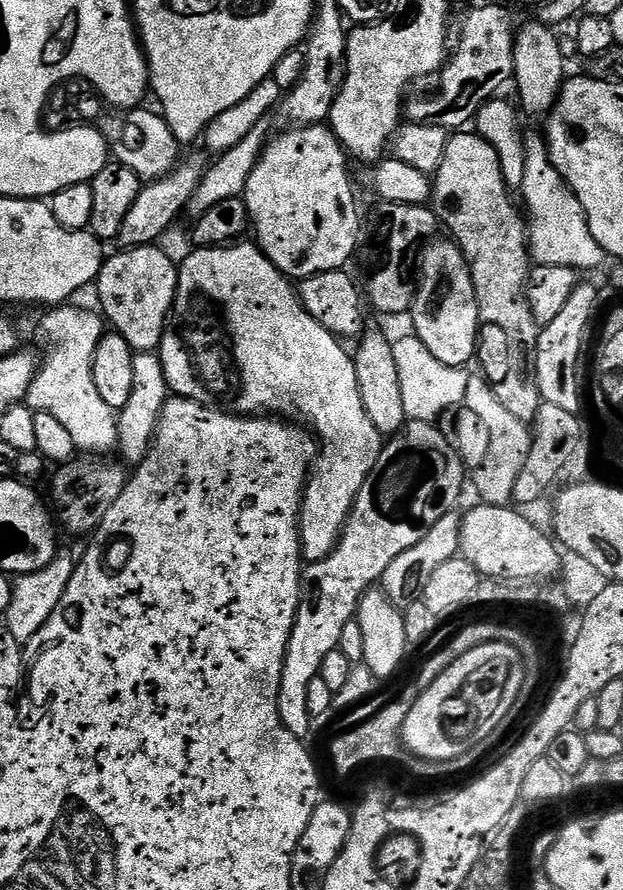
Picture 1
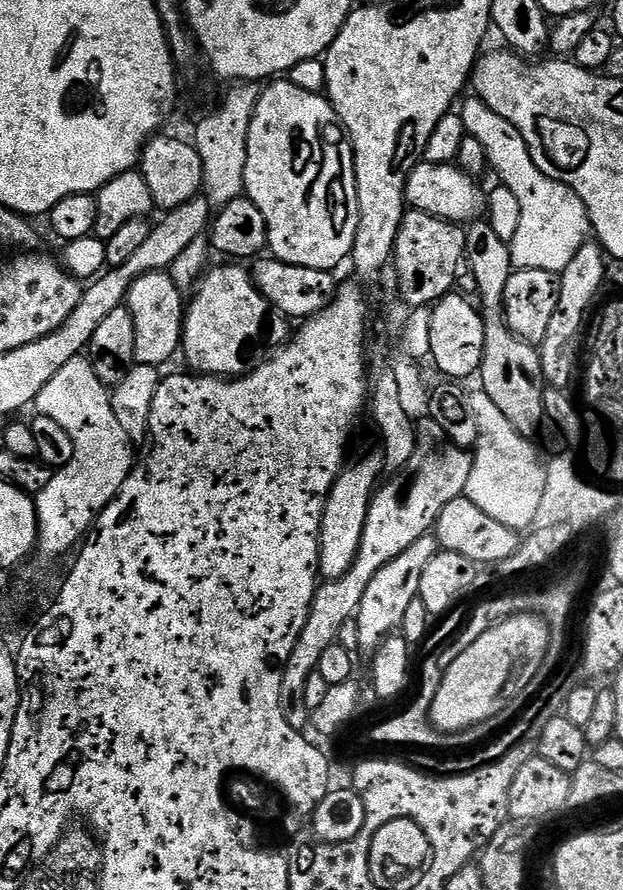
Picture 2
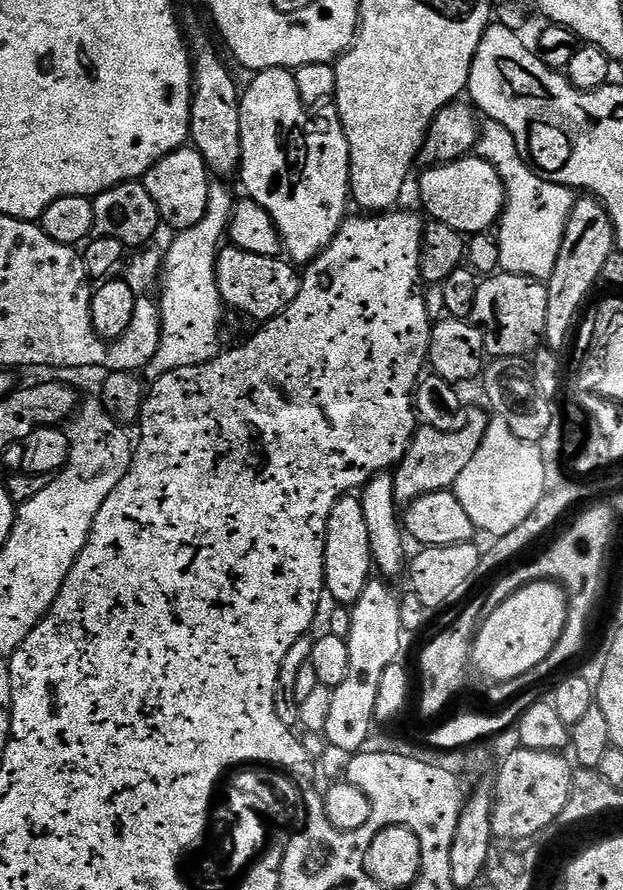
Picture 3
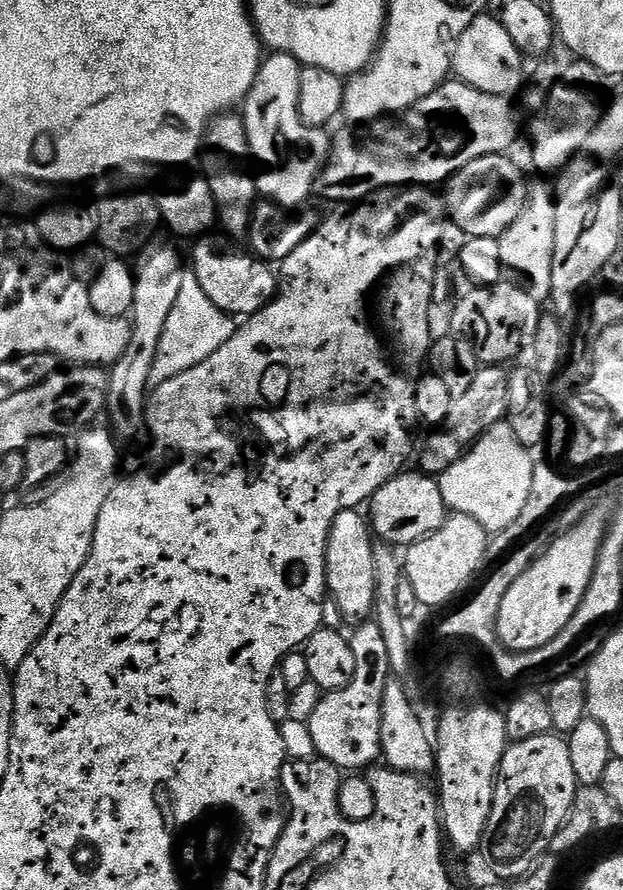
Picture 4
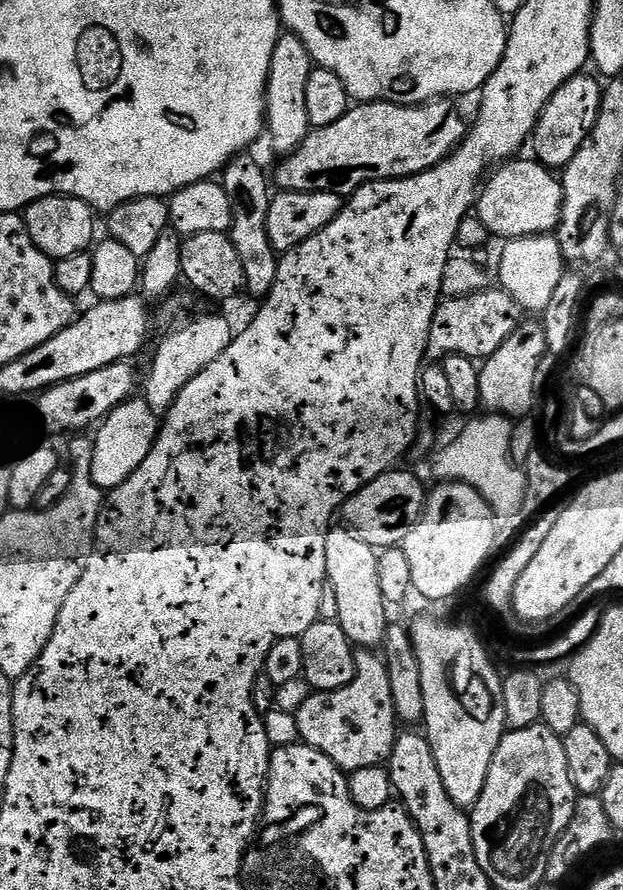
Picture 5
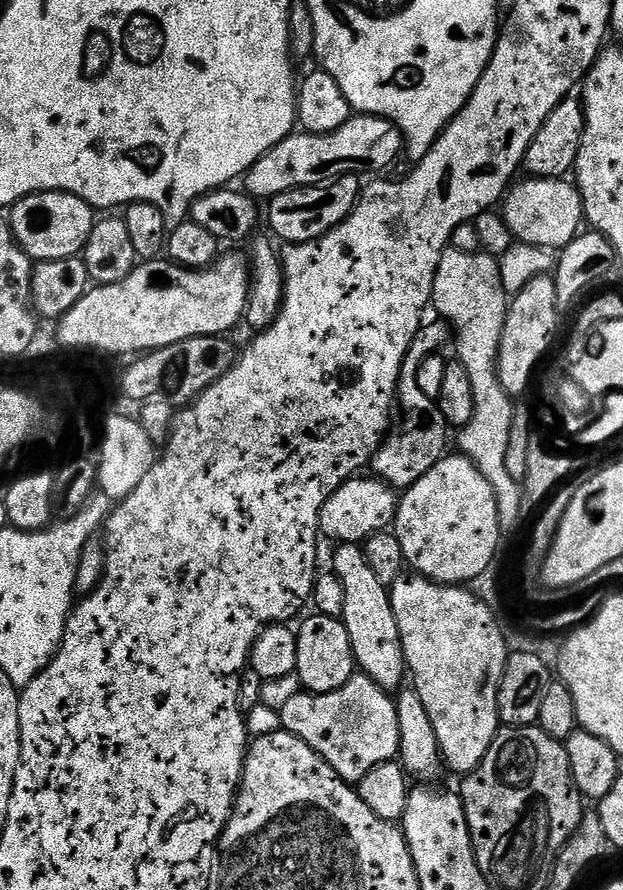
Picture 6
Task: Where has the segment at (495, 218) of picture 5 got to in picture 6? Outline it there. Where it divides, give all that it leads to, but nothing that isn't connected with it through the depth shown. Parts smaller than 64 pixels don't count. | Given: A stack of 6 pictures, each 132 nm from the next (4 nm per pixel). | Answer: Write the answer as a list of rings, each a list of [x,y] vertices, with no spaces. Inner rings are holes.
[[[524,178],[521,184],[513,183],[502,201],[502,215],[506,226],[519,243],[533,244],[549,250],[565,248],[582,232],[580,224],[585,223],[580,189],[564,178]]]

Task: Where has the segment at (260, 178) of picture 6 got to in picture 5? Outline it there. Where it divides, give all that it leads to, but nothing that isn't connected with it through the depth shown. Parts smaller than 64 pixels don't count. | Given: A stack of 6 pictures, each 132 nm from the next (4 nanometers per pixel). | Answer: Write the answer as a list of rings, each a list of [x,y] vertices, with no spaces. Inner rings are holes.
[[[474,92],[440,97],[419,105],[396,104],[388,100],[357,103],[349,107],[338,122],[312,128],[300,147],[281,159],[284,161],[276,168],[275,187],[286,192],[333,192],[347,198],[370,181],[395,180],[425,172],[444,160],[468,136],[480,108],[480,96]]]

